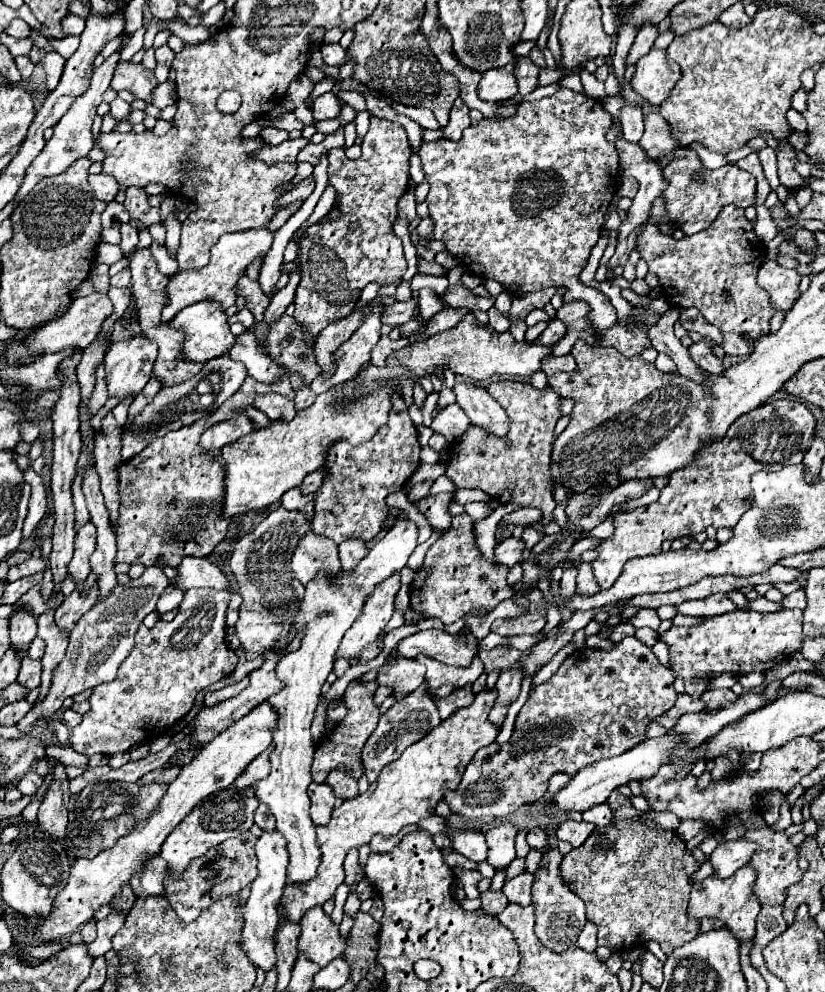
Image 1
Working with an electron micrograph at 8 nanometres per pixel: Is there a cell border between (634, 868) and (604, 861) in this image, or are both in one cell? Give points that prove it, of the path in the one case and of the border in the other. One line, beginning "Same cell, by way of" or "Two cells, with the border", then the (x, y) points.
Same cell, by way of (614, 874)

